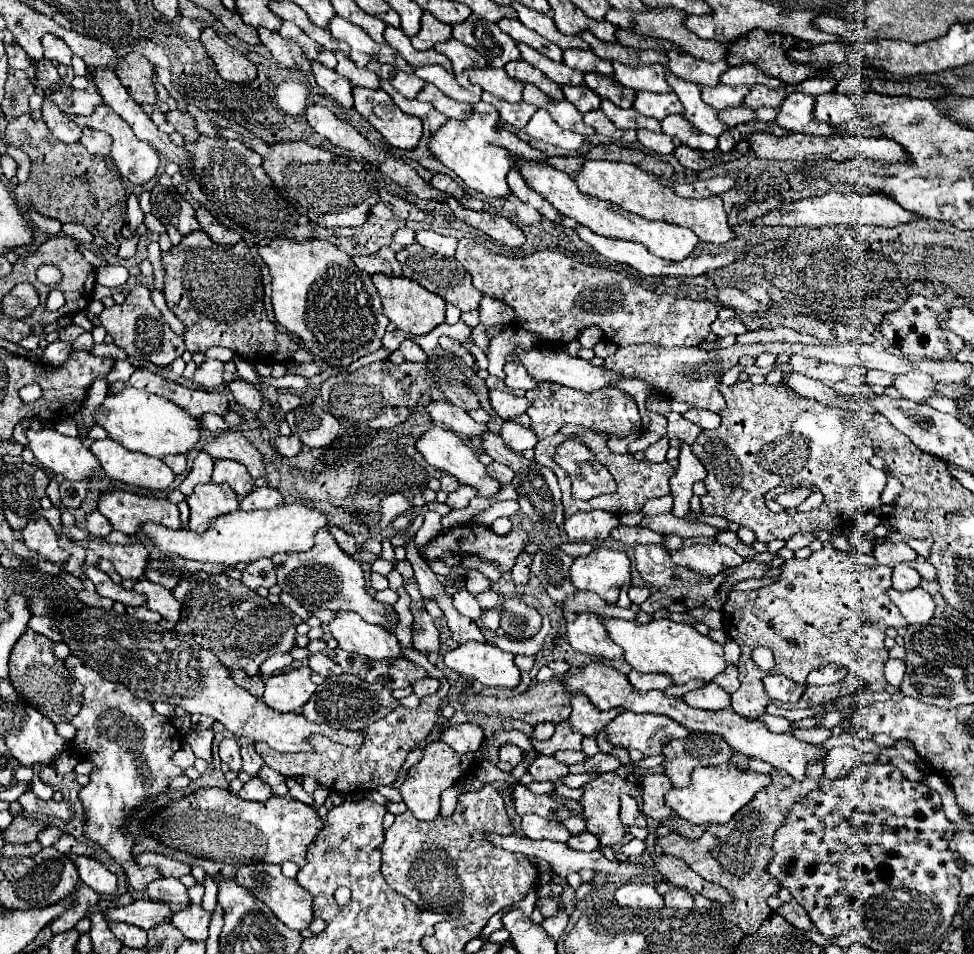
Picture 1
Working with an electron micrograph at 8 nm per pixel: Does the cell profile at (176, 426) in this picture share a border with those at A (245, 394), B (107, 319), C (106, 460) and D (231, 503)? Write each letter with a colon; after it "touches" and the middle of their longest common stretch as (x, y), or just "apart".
A: apart
B: apart
C: touches (134, 450)
D: apart

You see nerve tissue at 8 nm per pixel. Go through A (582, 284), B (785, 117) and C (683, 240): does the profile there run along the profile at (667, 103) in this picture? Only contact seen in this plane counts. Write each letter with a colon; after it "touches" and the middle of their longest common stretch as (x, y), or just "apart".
A: apart
B: apart
C: apart

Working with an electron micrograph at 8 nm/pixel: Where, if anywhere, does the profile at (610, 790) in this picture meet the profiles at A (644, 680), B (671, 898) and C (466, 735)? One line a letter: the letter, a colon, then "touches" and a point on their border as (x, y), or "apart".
A: apart
B: apart
C: apart

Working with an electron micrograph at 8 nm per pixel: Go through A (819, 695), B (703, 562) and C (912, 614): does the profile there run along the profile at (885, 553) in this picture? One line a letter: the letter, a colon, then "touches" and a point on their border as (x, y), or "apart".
A: touches (881, 563)
B: apart
C: apart

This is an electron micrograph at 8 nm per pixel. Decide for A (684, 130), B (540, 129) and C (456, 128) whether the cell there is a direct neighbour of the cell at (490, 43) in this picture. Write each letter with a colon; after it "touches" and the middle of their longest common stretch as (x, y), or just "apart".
A: apart
B: apart
C: apart

